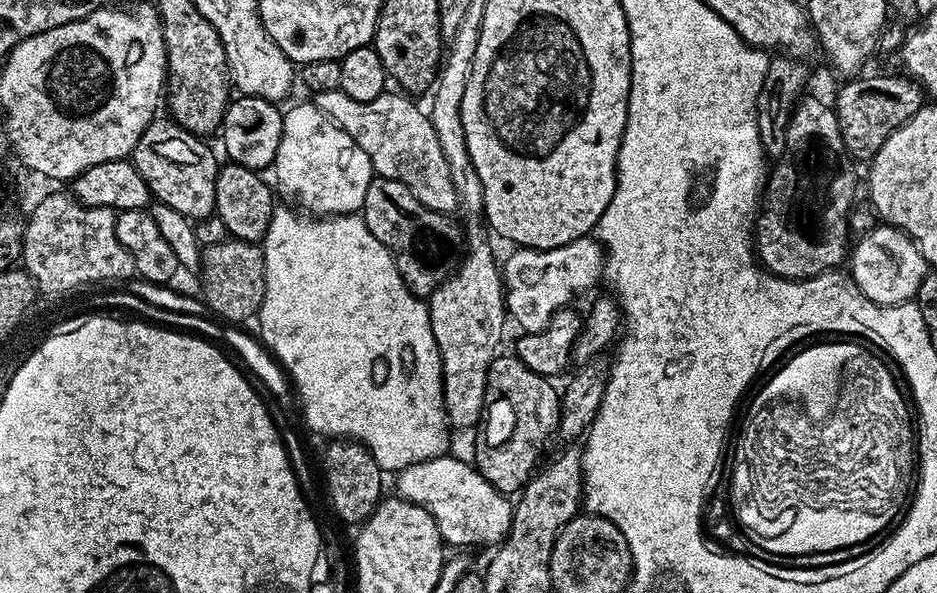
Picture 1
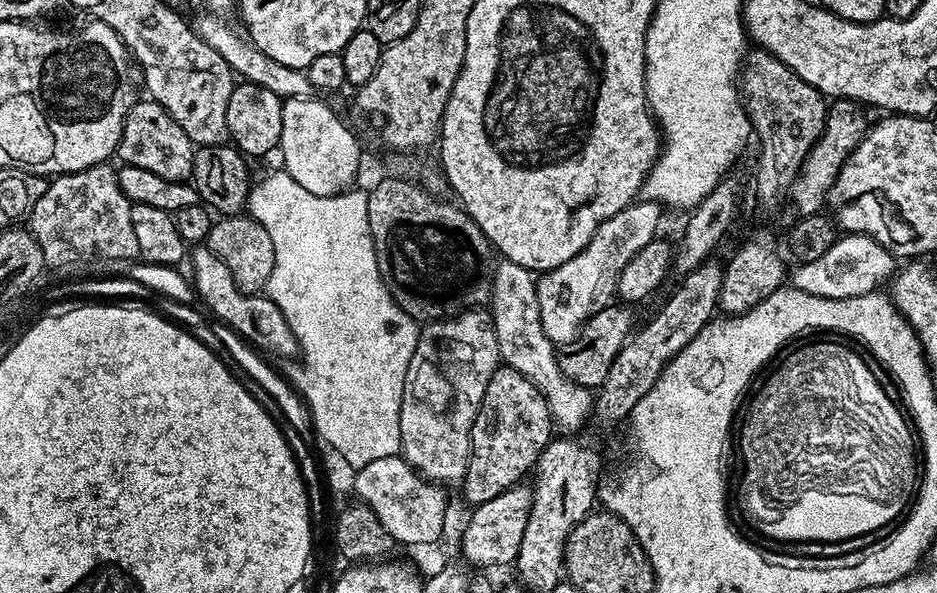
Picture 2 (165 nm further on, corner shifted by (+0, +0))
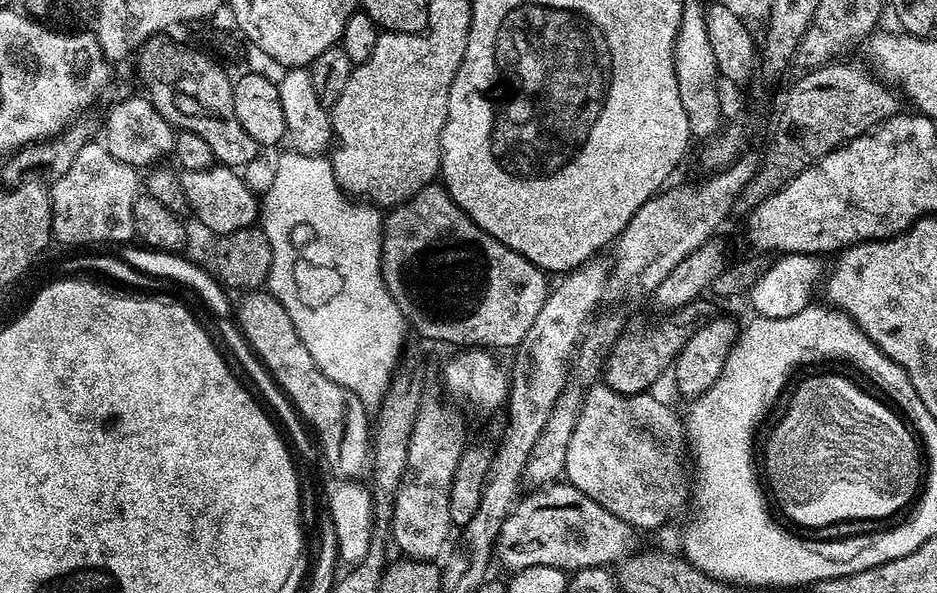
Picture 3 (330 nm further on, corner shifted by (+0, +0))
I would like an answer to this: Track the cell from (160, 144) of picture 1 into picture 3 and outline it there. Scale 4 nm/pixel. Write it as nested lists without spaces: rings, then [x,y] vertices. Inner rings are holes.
[[[144,94],[118,101],[109,110],[108,117],[102,120],[104,147],[110,150],[110,154],[114,154],[114,158],[118,158],[118,162],[126,162],[137,170],[148,170],[167,161],[164,159],[167,156],[169,159],[176,151],[176,133],[177,129],[166,118],[162,118],[162,114]]]

